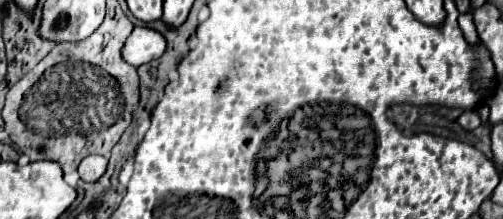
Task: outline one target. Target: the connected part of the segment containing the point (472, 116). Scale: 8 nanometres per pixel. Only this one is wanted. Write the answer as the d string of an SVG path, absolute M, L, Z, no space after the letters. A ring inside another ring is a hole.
M471 110L471 112L463 112L463 114L459 116L459 124L461 124L465 130L473 130L473 128L481 126L481 120L479 120L479 114Z

